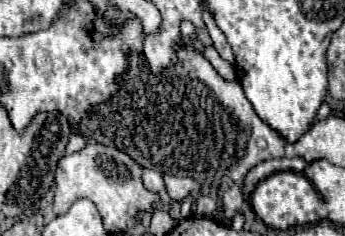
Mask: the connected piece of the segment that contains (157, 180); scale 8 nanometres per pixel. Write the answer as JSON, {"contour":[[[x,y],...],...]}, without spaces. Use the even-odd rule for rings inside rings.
{"contour":[[[143,169],[143,183],[145,183],[145,187],[149,187],[149,189],[151,189],[151,191],[155,191],[155,193],[161,193],[161,191],[165,191],[163,175],[161,175],[161,173],[157,173],[157,171]]]}

